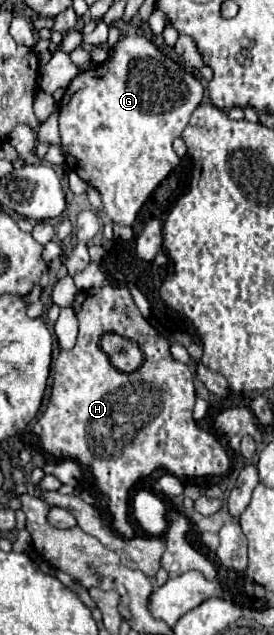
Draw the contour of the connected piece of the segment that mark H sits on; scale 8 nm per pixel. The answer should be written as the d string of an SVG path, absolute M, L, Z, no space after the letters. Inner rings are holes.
M109 284L87 290L85 296L79 292L73 308L79 318L77 344L57 356L51 398L33 432L51 456L73 458L93 470L97 486L109 496L113 528L123 538L131 538L135 530L129 520L127 496L137 480L159 468L181 480L225 474L229 456L219 438L201 430L193 420L193 370L171 358L167 340L141 316L125 286ZM107 332L139 344L145 356L139 370L123 374L113 366L99 346L99 338Z

